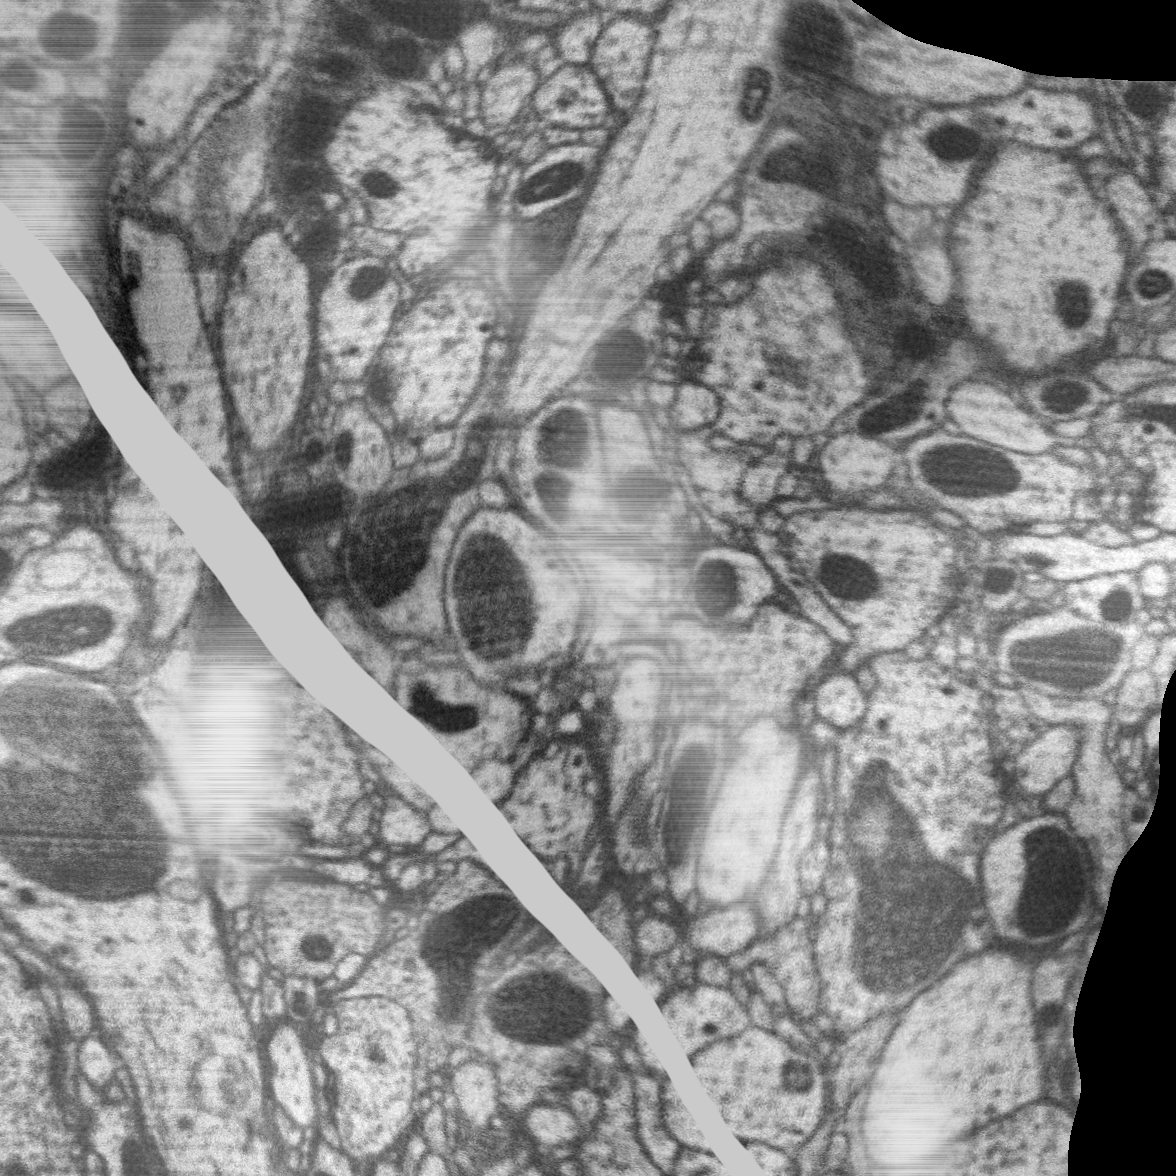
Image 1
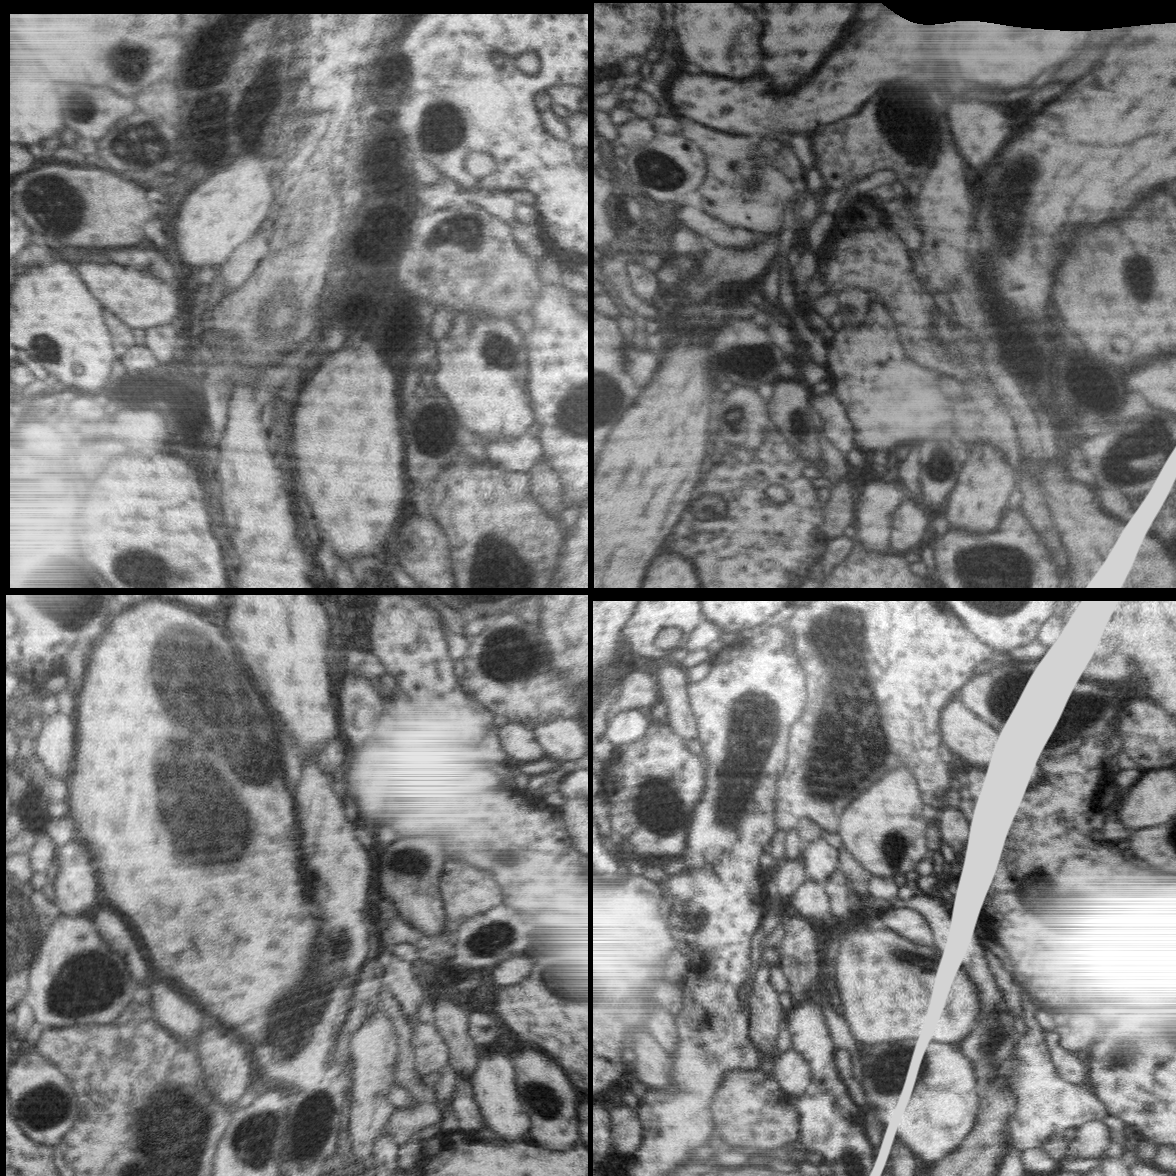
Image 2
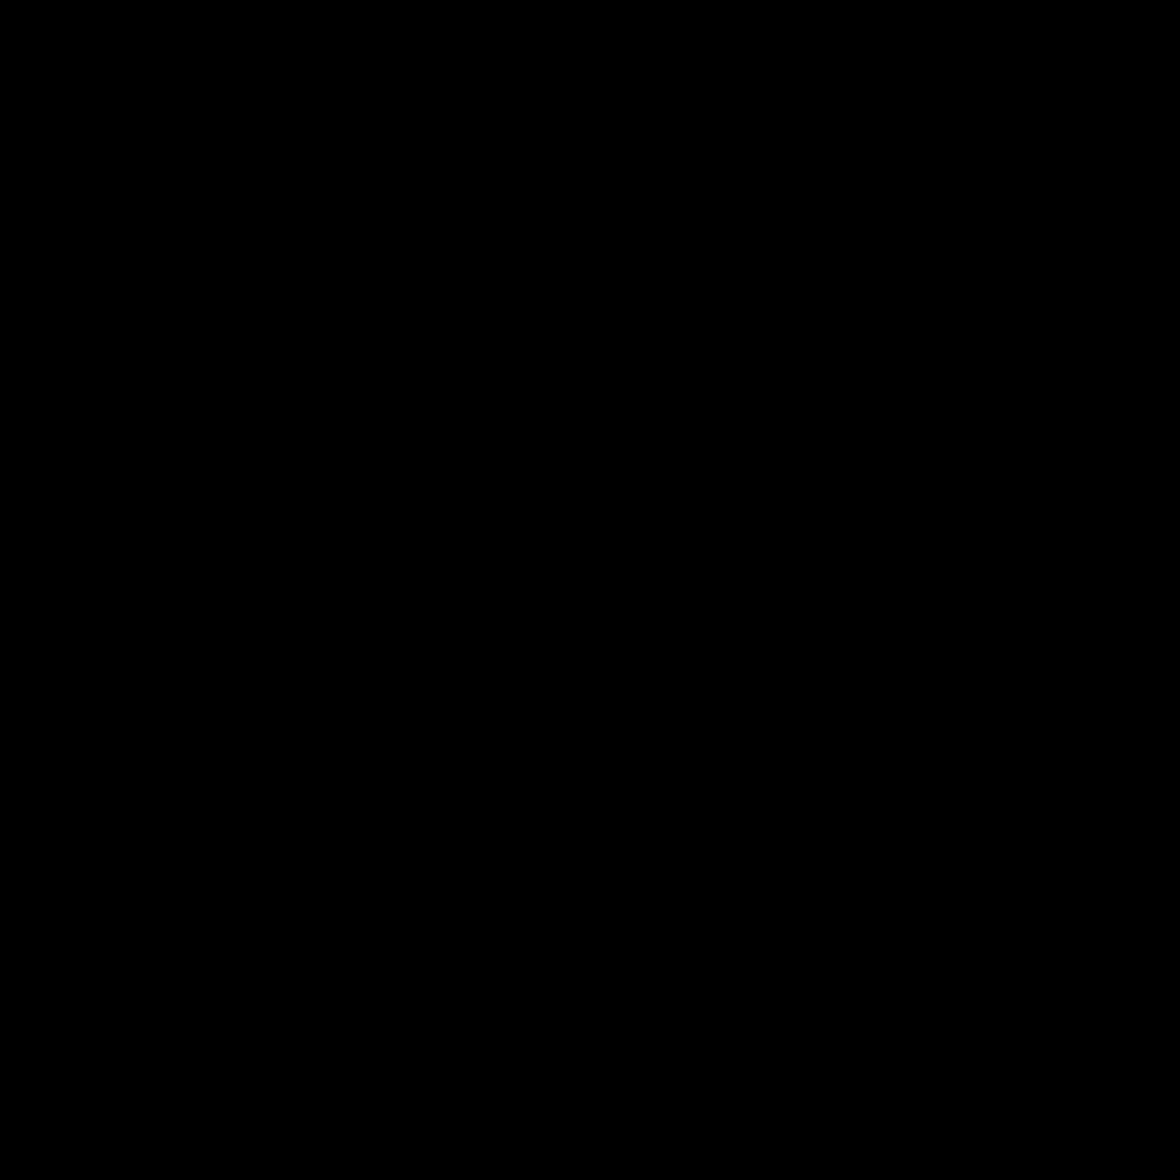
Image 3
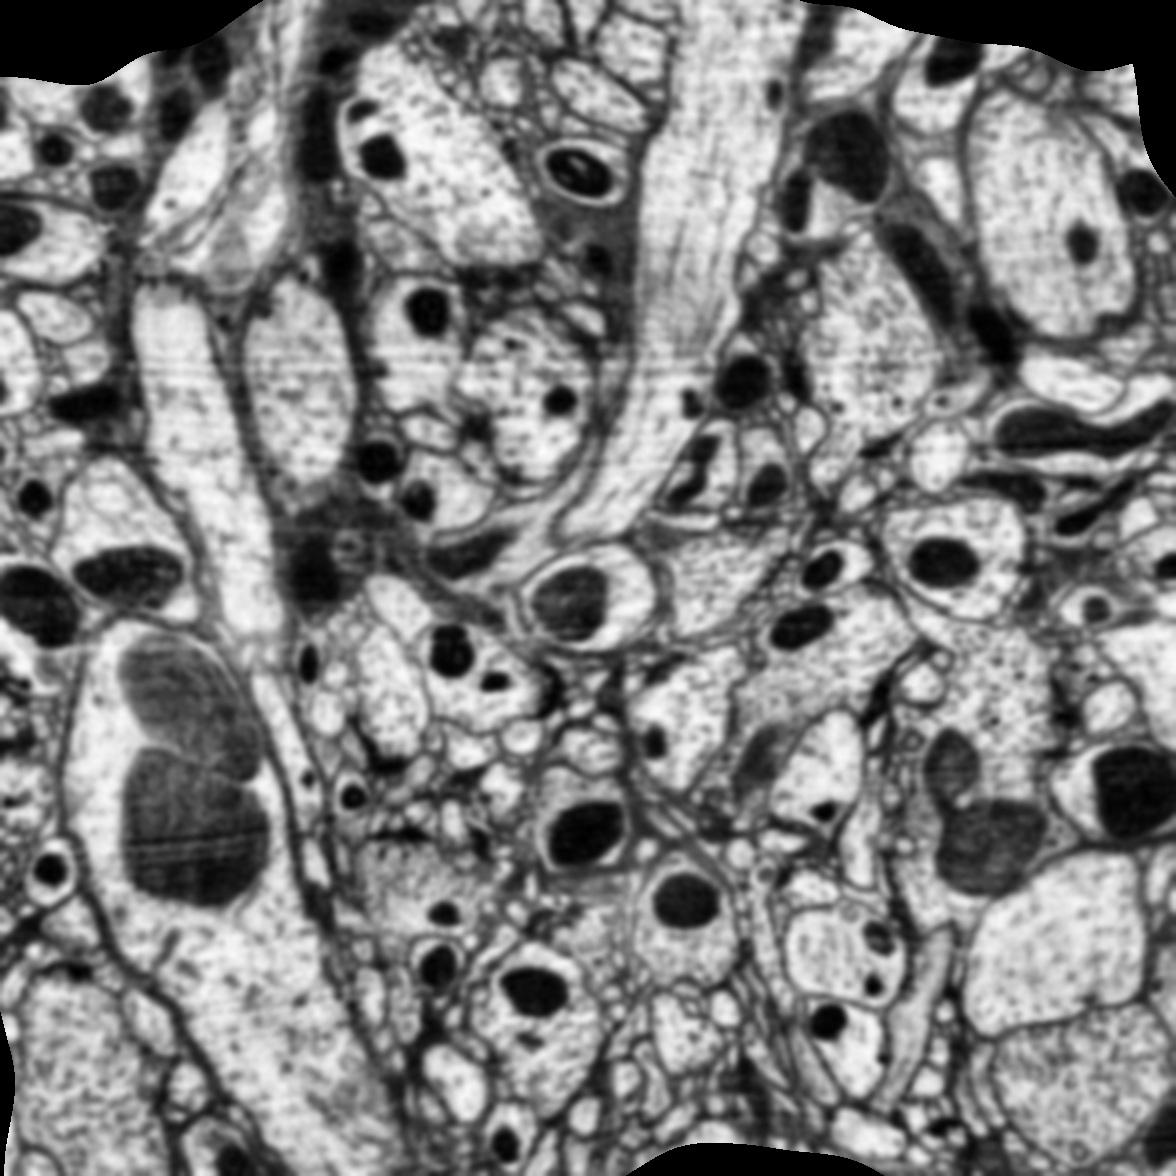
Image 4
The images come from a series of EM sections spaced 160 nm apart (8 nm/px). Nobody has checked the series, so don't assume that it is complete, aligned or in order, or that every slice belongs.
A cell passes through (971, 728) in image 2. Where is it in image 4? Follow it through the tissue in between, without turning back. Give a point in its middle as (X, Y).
(923, 686)

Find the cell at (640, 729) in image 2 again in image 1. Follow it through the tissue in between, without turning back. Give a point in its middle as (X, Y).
(490, 783)

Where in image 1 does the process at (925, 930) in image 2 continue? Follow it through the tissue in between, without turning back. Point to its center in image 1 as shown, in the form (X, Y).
(688, 1021)

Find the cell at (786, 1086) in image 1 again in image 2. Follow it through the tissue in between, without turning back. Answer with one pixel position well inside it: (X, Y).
(889, 988)

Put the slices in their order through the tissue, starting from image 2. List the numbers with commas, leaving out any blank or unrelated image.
2, 4, 1

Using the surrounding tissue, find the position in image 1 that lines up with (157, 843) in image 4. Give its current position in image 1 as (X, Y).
(25, 838)

